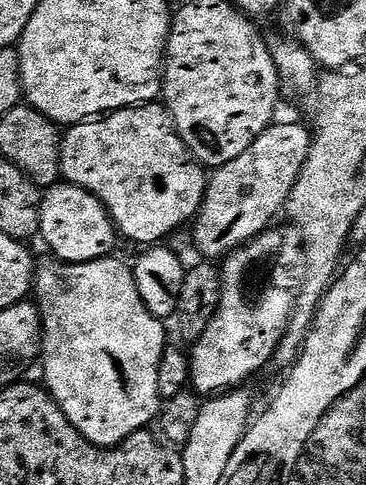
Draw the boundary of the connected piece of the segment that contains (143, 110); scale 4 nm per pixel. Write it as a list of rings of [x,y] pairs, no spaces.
[[[140,103],[98,119],[84,119],[62,134],[59,146],[61,177],[68,185],[76,185],[99,200],[124,238],[136,241],[139,247],[151,247],[164,240],[166,233],[192,220],[199,211],[203,193],[208,187],[204,166],[196,163],[187,151],[187,144],[175,132],[171,114],[159,103]]]

